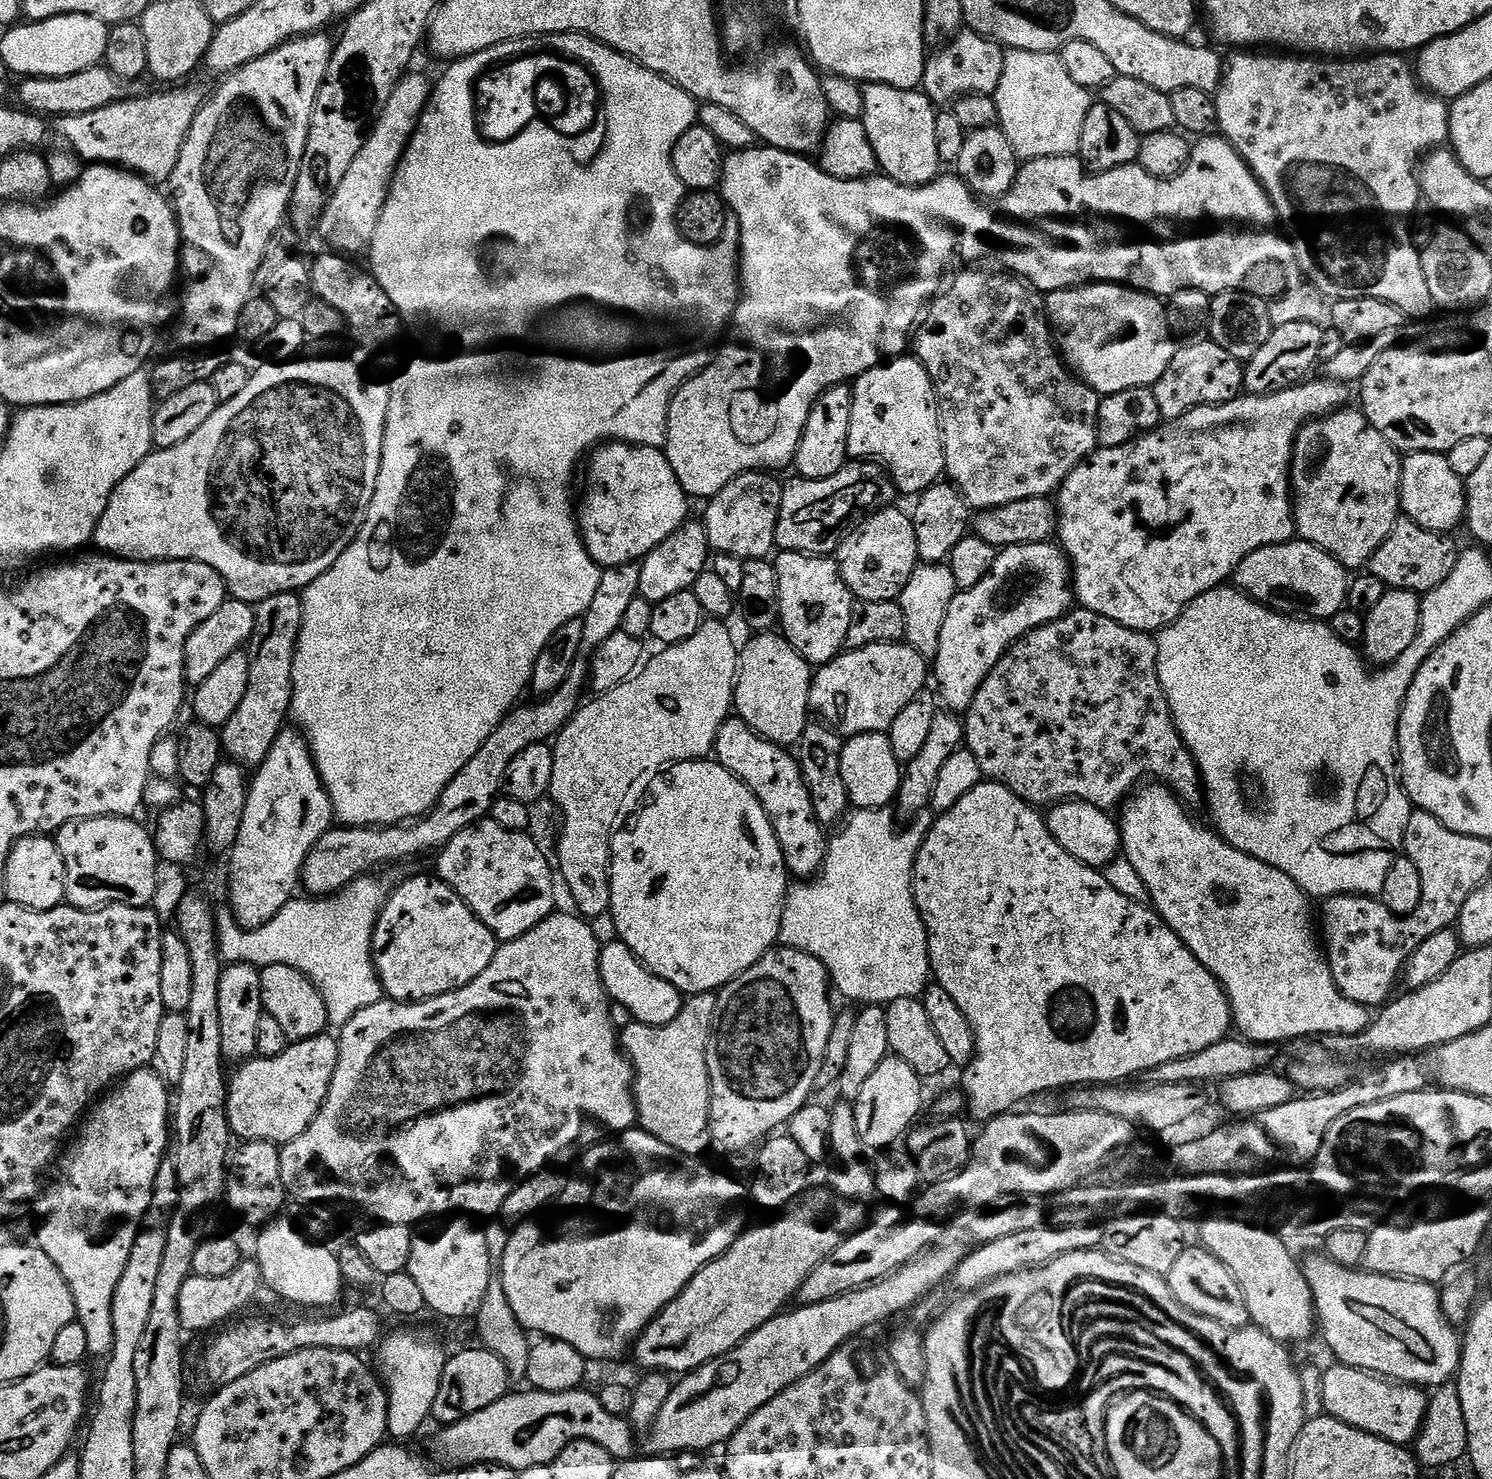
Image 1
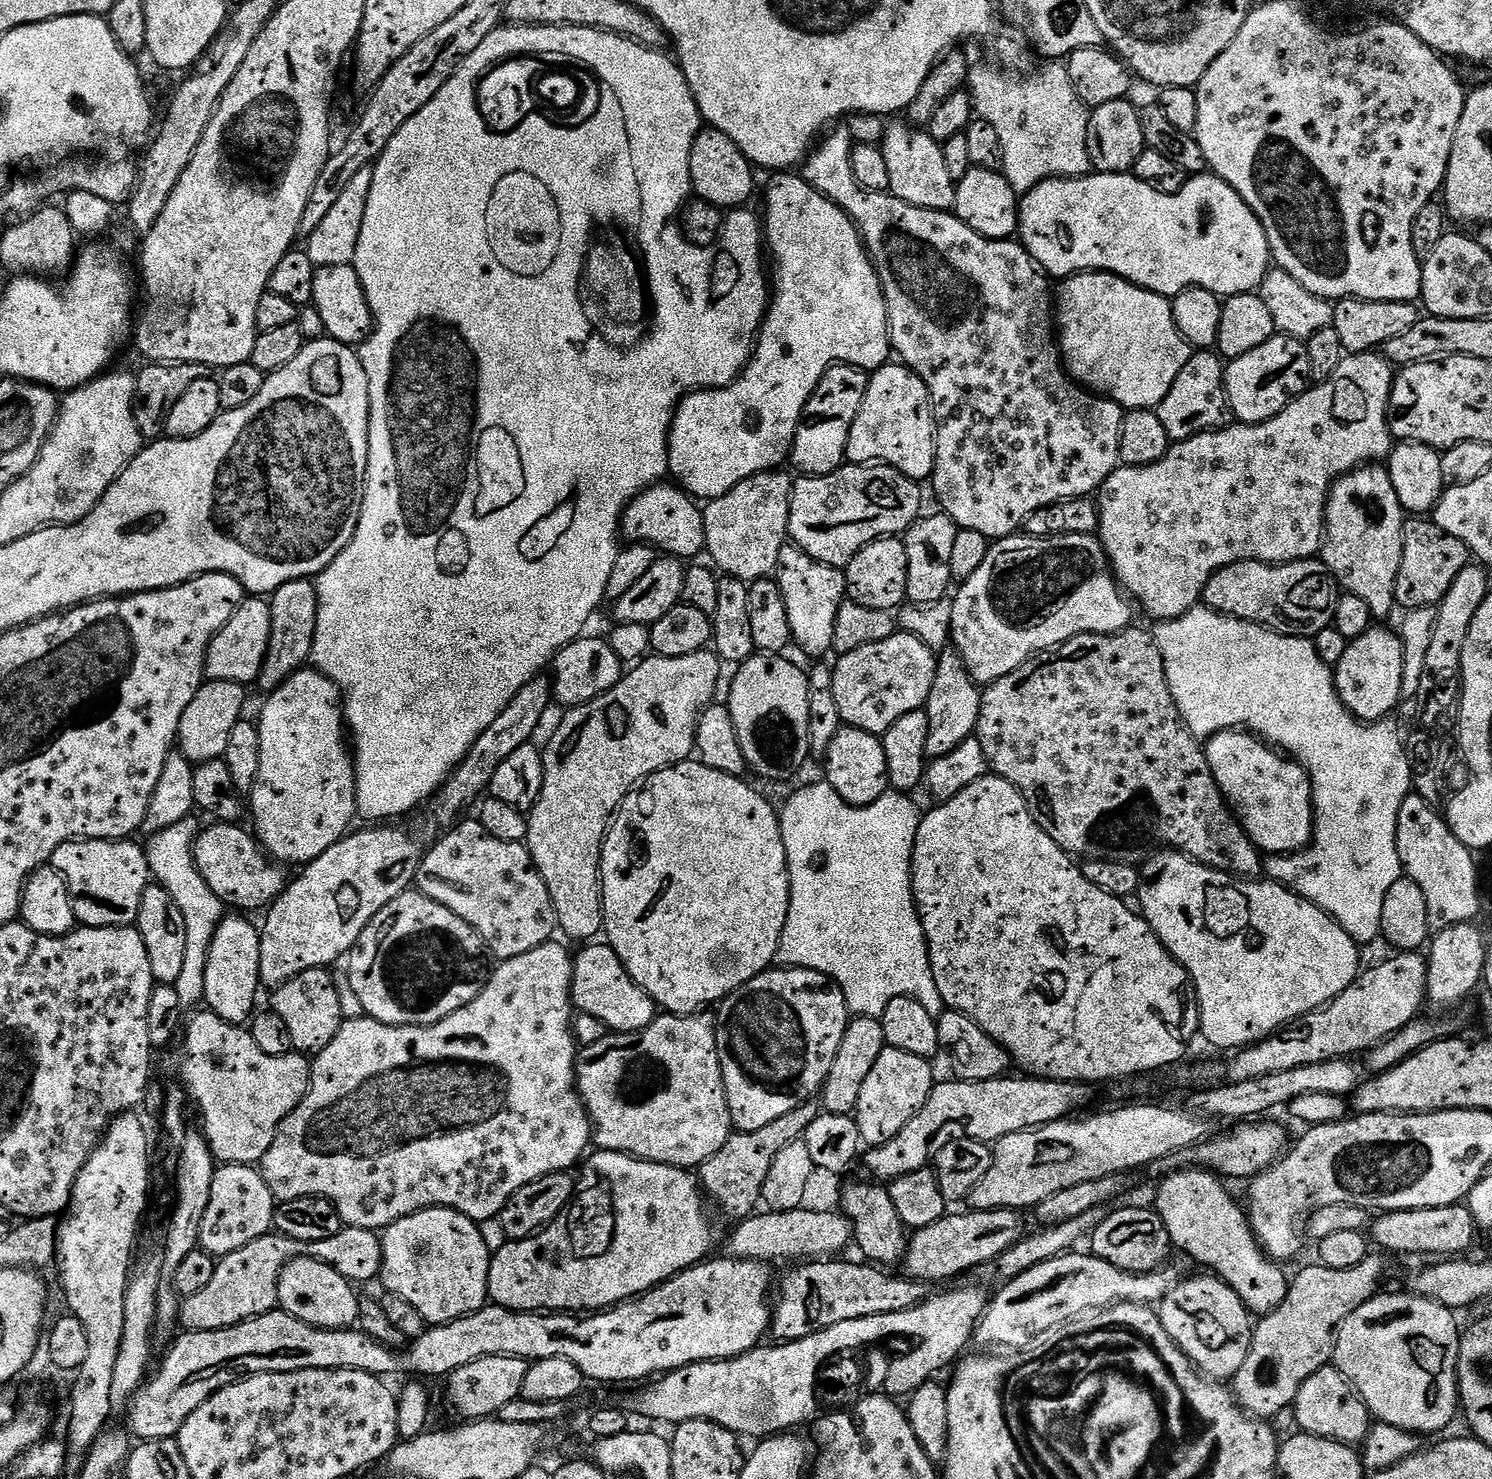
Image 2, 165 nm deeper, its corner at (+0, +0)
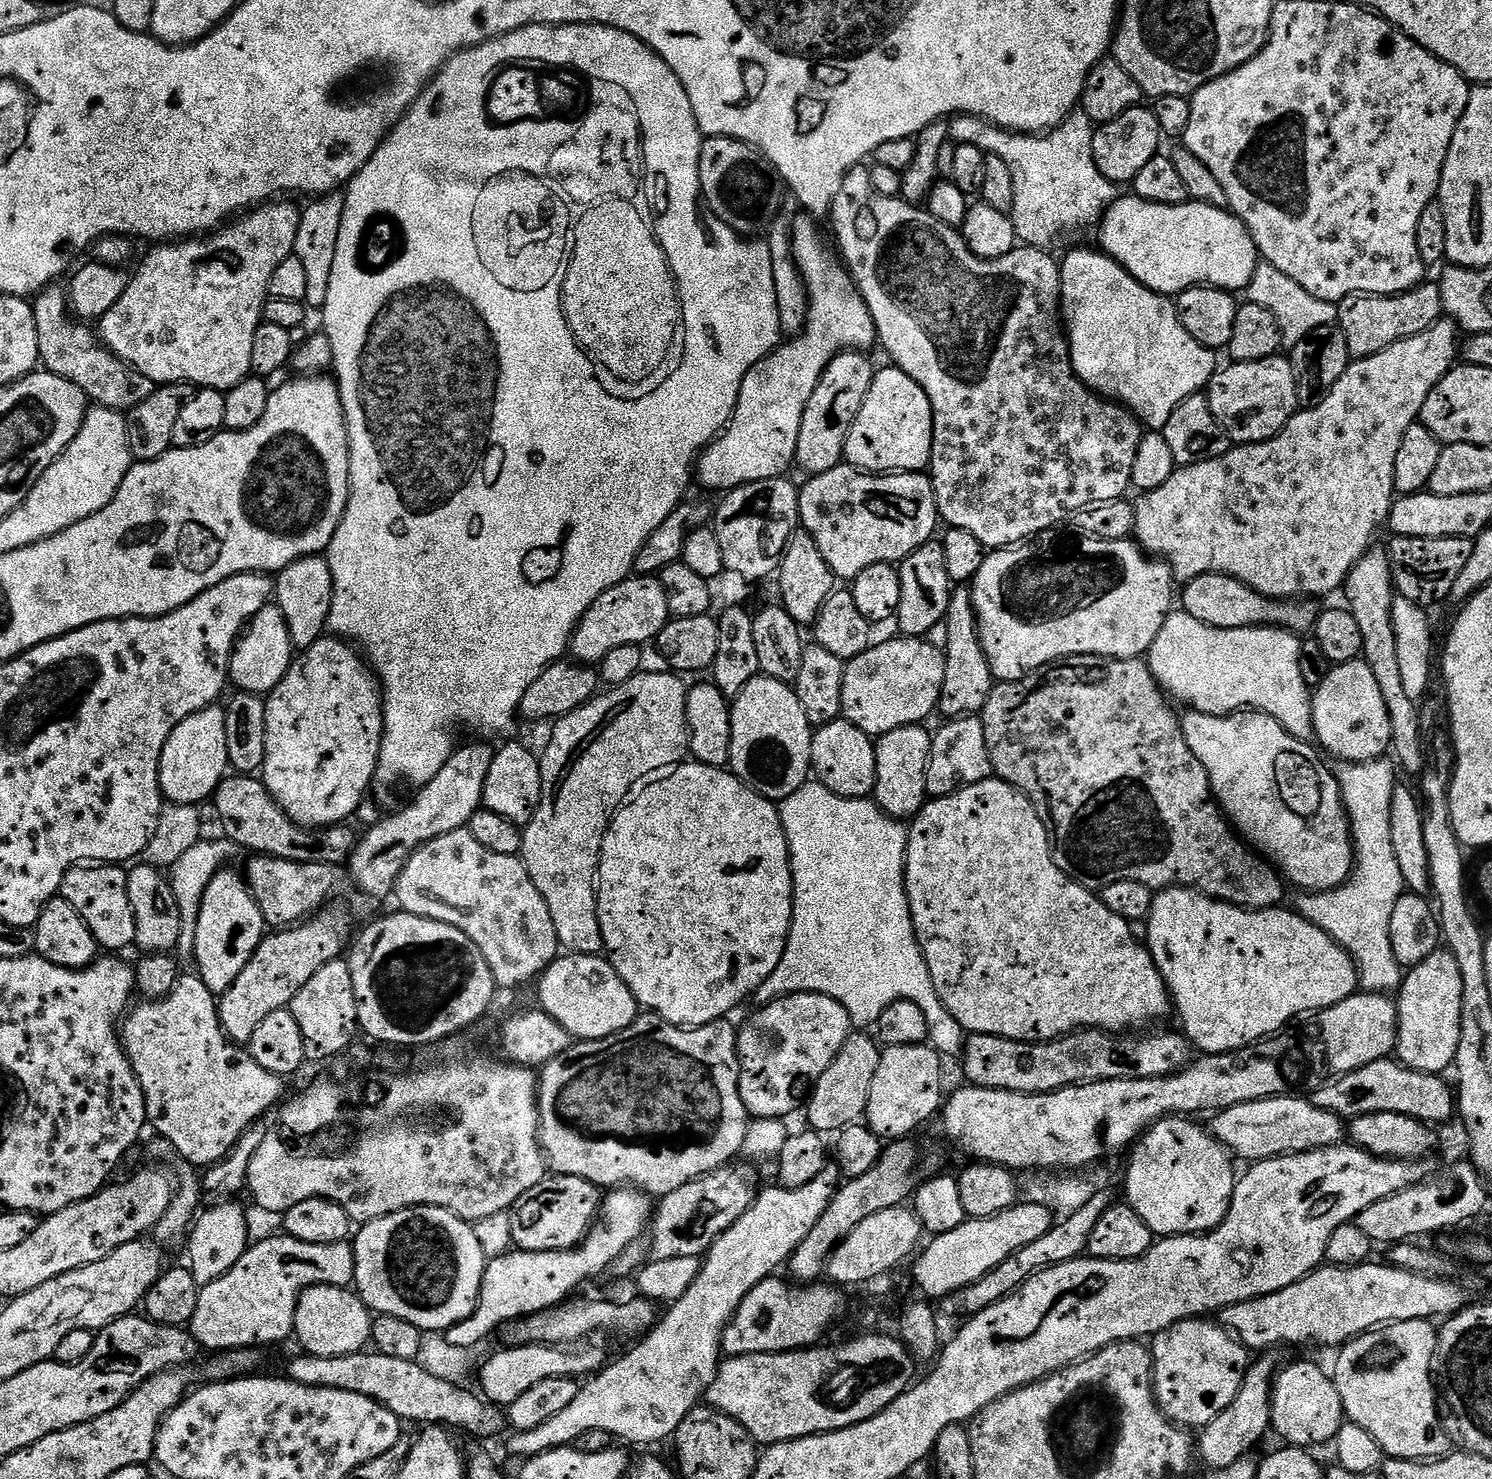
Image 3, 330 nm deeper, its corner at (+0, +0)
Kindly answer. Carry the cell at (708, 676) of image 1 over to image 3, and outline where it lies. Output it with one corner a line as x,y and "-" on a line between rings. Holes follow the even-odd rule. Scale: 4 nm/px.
642,670
630,678
630,682
609,687
605,696
597,695
578,710
559,717
551,725
552,737
544,748
544,756
542,752
539,757
542,774
540,805
532,821
523,829
524,841
520,847
520,856
534,886
538,886
538,894
546,898
550,918
554,918
558,942
568,954
598,956
604,952
596,889
600,847
604,835
608,833
608,823
641,781
675,768
689,755
686,722
688,688
680,681
683,679
671,670
648,671

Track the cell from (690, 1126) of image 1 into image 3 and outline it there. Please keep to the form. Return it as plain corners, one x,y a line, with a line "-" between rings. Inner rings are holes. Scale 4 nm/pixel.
645,1011
637,1015
636,1021
626,1026
626,1030
610,1034
601,1040
581,1040
573,1043
571,1048
558,1054
558,1058
544,1065
538,1072
536,1106
540,1110
540,1149
544,1151
547,1167
555,1175
586,1178
604,1190
631,1186
649,1197
659,1198
678,1190
678,1186
686,1186
686,1182
694,1182
694,1178
733,1163
743,1153
750,1117
740,1093
740,1056
736,1052
738,1028
730,1021
731,1019
725,1018
697,1028
680,1028
677,1024
666,1022
654,1012

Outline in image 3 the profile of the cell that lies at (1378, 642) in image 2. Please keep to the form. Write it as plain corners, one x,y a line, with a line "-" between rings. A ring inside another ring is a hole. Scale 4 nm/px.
1362,658
1332,666
1326,678
1314,689
1312,730
1315,739
1320,739
1319,747
1329,757
1337,756
1340,762
1365,764
1381,759
1391,749
1392,731
1386,701
1373,671

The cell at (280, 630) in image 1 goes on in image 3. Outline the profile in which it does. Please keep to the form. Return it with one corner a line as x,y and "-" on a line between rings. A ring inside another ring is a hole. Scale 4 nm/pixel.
323,555
302,558
286,566
275,577
274,603
286,618
293,649
303,650
314,646
314,642
318,642
325,635
333,594
334,578

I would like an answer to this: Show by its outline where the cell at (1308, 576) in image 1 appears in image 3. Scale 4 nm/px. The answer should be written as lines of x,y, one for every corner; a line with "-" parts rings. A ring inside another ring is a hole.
1207,572
1183,585
1184,604
1182,610
1190,618
1198,618
1206,626
1234,630
1235,628
1282,628
1285,632
1308,634
1315,629
1318,608
1308,598
1295,600
1273,600
1271,596
1258,594
1250,586
1238,582
1221,572

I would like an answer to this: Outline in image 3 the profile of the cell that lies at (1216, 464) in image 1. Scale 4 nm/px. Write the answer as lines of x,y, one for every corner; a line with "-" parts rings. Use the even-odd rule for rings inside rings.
1442,318
1434,326
1422,330
1422,334
1414,334
1410,338
1402,338
1402,342
1394,342
1394,346
1386,346
1373,356
1361,360
1352,360
1346,374
1334,382
1328,396
1315,408
1304,408
1290,418
1290,422
1274,438
1257,444
1238,444
1228,449
1224,456
1210,458
1206,462
1186,464
1177,467
1174,474
1158,490
1143,493
1135,501
1136,531
1134,539
1147,555
1159,558
1172,567
1172,575
1177,581
1187,582
1207,572
1221,572
1230,578
1238,578
1246,586
1250,586
1258,594
1271,596
1273,600
1295,600
1297,598
1317,598
1328,596
1331,592
1339,593
1348,579
1350,570
1373,547
1372,539
1376,531
1385,527
1388,512
1392,508
1396,483
1394,482
1394,458
1398,458
1398,449
1402,446
1402,437
1409,426
1417,423
1420,411
1430,398
1430,390
1438,386
1438,382
1451,370
1458,360
1458,325
1451,318

